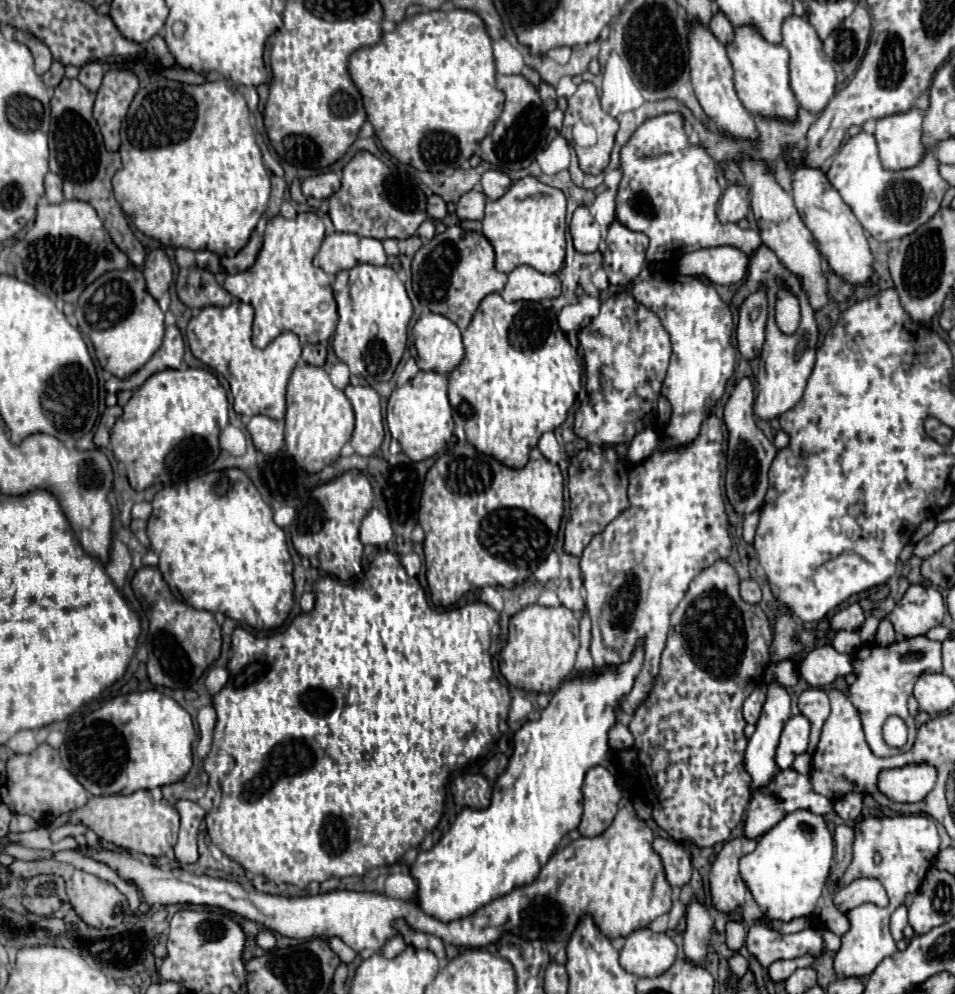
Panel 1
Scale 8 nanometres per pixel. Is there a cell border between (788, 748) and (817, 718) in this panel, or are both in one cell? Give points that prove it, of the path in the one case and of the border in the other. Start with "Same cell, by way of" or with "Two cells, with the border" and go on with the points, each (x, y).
Two cells, with the border (799, 713), (802, 713), (804, 716), (807, 716), (808, 720), (810, 720), (811, 722), (811, 732), (809, 737), (807, 753)

